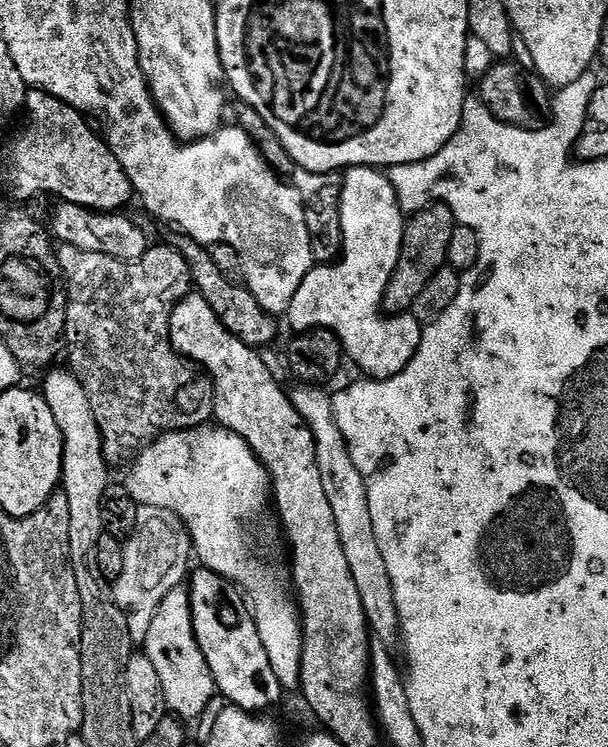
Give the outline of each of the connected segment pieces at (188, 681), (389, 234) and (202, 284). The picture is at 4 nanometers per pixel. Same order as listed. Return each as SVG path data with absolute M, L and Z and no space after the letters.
M185 585L166 594L158 606L158 614L154 614L154 622L150 622L150 634L146 634L142 648L150 662L154 662L158 678L162 678L164 700L169 711L184 720L198 717L209 706L213 696L215 698L216 687L205 655L193 634L191 591Z
M365 167L349 168L343 176L344 188L339 189L343 249L335 262L313 266L306 278L302 278L302 286L298 286L298 294L294 294L294 302L290 302L288 307L286 321L296 334L313 330L335 334L344 347L345 357L353 360L364 371L361 373L365 377L374 380L394 378L394 374L402 374L402 370L406 370L414 358L422 331L422 325L411 314L390 316L382 311L384 291L398 266L406 216L400 210L394 186L383 171Z
M183 234L177 235L177 237L177 240L174 240L174 247L182 254L182 258L186 258L186 262L190 266L195 291L208 303L210 310L214 310L214 314L218 314L222 326L226 326L226 330L230 330L230 334L234 334L234 338L238 338L251 348L263 349L263 344L270 343L276 336L277 317L265 312L247 287L231 284L220 273L218 266L214 266L214 258L205 245L199 244L196 240L191 240L189 236Z

